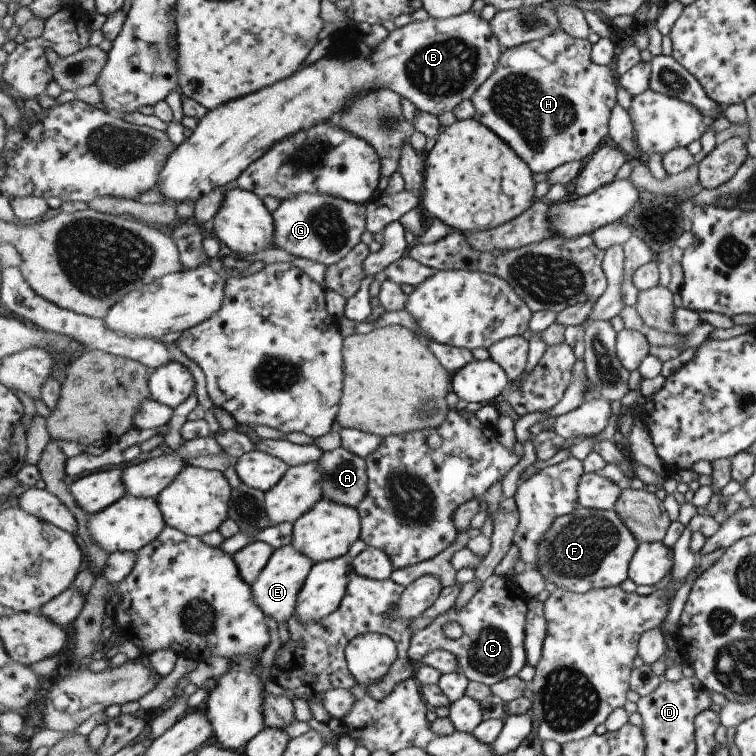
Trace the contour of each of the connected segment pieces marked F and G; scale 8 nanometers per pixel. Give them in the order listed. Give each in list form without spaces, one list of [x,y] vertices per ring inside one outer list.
[[[579,506],[571,514],[557,518],[545,535],[545,540],[540,544],[537,570],[543,573],[548,582],[553,582],[557,587],[566,588],[568,591],[586,593],[593,589],[619,587],[630,578],[630,564],[640,543],[614,508],[601,510]]]
[[[317,193],[295,195],[280,201],[280,205],[272,213],[276,224],[275,246],[283,248],[297,257],[311,259],[323,263],[325,266],[338,263],[353,252],[353,249],[361,242],[361,236],[365,234],[368,219],[365,203],[357,204],[335,195]]]

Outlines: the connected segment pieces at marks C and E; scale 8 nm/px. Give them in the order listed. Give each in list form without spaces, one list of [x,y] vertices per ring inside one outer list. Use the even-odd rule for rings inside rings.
[[[491,575],[491,578],[484,582],[482,588],[461,608],[460,612],[451,608],[425,627],[420,632],[419,639],[410,646],[410,656],[419,665],[431,651],[445,649],[460,660],[461,672],[465,673],[470,681],[482,682],[490,687],[502,680],[517,676],[525,668],[525,664],[528,664],[526,649],[528,600],[526,593],[513,577]],[[449,623],[459,623],[464,628],[461,639],[452,639],[445,634],[445,625]]]
[[[292,544],[276,549],[272,559],[259,575],[259,580],[252,586],[253,596],[259,608],[266,615],[273,617],[277,624],[281,622],[291,624],[296,614],[301,589],[316,564],[316,561],[298,551]]]

